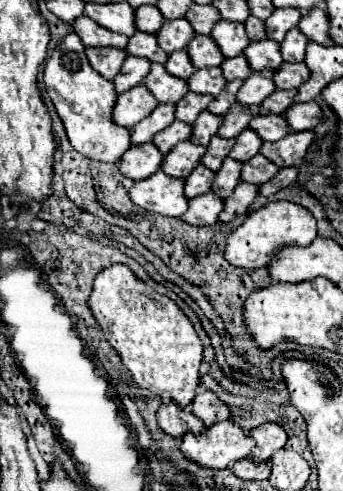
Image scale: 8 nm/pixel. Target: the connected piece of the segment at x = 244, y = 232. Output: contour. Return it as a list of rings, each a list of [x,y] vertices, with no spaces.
[[[272,201],[256,211],[250,211],[244,223],[232,231],[226,239],[224,259],[240,269],[258,269],[266,267],[268,259],[272,259],[272,253],[280,251],[280,247],[286,245],[308,245],[316,239],[316,219],[312,213],[296,203],[290,201]]]

